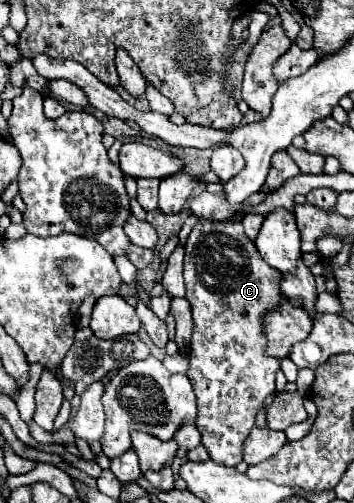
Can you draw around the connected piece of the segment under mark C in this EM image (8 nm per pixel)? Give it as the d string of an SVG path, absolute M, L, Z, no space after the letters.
M199 221L185 243L185 299L191 303L193 311L193 339L189 349L191 369L187 377L193 383L197 397L197 429L201 431L201 445L207 449L215 463L235 467L243 461L243 441L255 425L255 415L261 409L267 395L275 393L275 373L279 371L279 359L271 359L263 353L265 335L261 329L263 313L273 309L281 299L279 281L281 273L267 265L255 243L245 235L243 225L237 223L217 223Z

